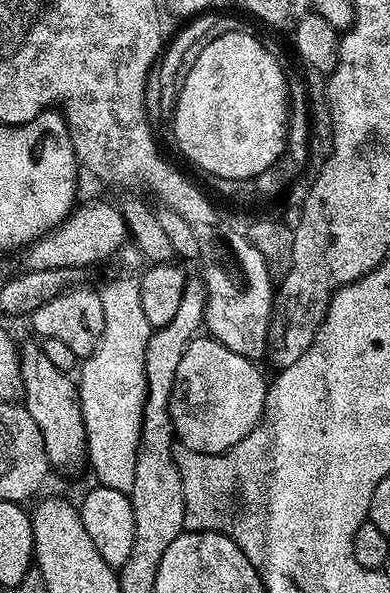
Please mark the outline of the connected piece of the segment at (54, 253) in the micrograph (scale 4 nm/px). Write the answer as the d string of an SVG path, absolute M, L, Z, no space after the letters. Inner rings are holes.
M86 203L75 206L70 216L65 219L59 227L54 227L46 235L42 235L34 240L29 247L25 248L22 259L22 267L35 271L36 269L64 269L65 267L77 267L85 269L93 263L102 263L109 255L114 254L122 247L122 242L127 242L128 232L126 222L122 216L121 210L110 203Z

